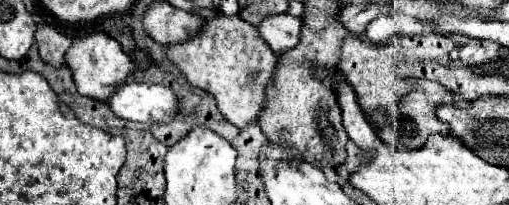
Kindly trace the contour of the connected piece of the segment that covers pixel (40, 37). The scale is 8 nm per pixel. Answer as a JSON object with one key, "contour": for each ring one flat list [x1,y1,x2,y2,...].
{"contour":[[39,22,37,32,35,32,35,40,39,44,39,54,47,64,53,64,53,66,65,64,63,54,71,46,71,40,59,28,55,28,53,24]]}

